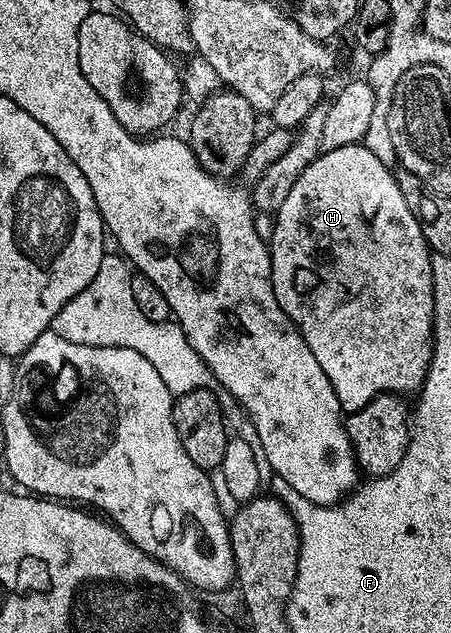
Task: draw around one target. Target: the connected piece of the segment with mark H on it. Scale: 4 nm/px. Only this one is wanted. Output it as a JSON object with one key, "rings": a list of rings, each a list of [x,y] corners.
{"rings":[[[363,143],[345,145],[341,149],[323,151],[308,167],[297,181],[293,181],[293,189],[289,189],[289,197],[285,197],[281,209],[274,212],[275,228],[269,240],[271,252],[271,284],[273,293],[287,314],[292,325],[301,333],[305,345],[317,357],[317,365],[325,369],[325,377],[329,377],[329,385],[333,385],[333,393],[337,393],[337,401],[344,412],[350,413],[369,405],[373,397],[396,394],[406,396],[406,391],[418,392],[427,379],[427,366],[431,363],[431,345],[435,314],[433,313],[433,285],[431,284],[431,256],[425,237],[421,233],[421,225],[413,213],[409,213],[409,205],[405,205],[405,197],[401,197],[401,189],[397,185],[392,168],[377,159],[364,147]]]}

